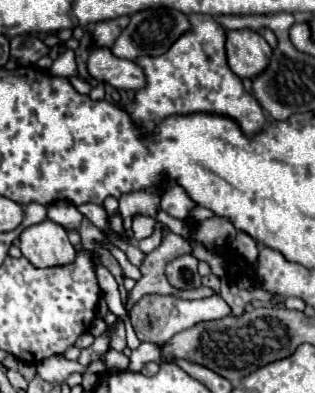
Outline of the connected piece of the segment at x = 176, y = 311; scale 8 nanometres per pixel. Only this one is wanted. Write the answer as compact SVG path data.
M148 294L144 298L140 298L132 310L130 310L130 322L132 322L132 328L136 332L136 336L140 340L146 340L146 342L156 342L156 344L162 344L166 340L170 340L176 332L182 332L202 320L218 320L218 318L224 318L228 316L232 310L230 306L218 296L208 296L208 298L202 298L202 300L182 300L178 296L160 296L160 294Z

